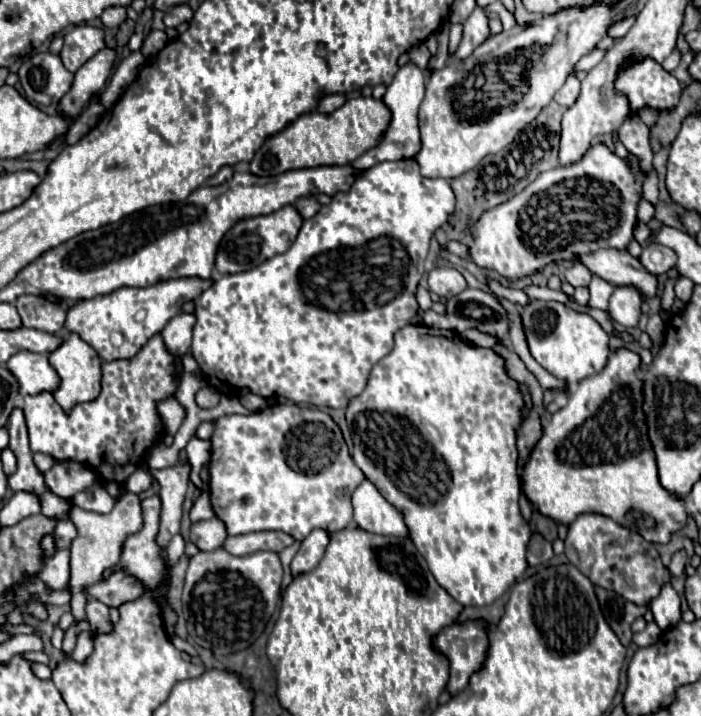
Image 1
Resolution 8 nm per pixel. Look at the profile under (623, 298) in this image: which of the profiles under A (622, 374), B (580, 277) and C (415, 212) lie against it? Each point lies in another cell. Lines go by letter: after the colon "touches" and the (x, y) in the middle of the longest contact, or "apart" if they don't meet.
A: apart
B: apart
C: apart

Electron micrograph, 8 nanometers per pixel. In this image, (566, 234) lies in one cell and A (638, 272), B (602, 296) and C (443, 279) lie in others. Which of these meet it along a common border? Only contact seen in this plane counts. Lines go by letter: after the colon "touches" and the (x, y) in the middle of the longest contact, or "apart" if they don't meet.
A: touches (599, 249)
B: apart
C: apart

